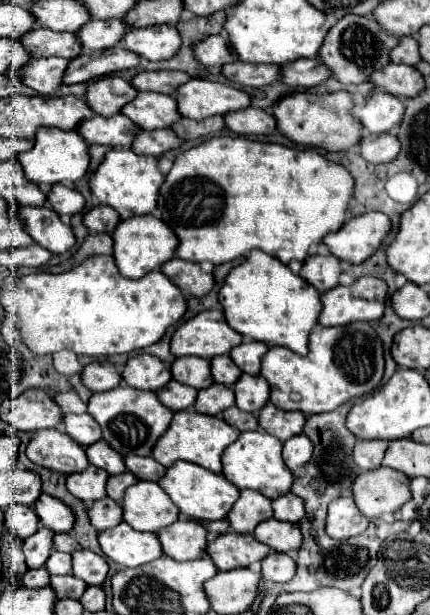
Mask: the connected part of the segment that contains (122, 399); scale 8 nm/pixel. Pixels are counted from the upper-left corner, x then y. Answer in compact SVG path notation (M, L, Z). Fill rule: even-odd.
M119 384L117 388L109 392L99 392L89 398L87 412L95 418L95 422L103 430L103 440L121 456L137 454L137 456L151 456L151 450L155 442L163 436L167 426L171 424L173 412L165 408L157 398L155 392L137 390L125 384Z

